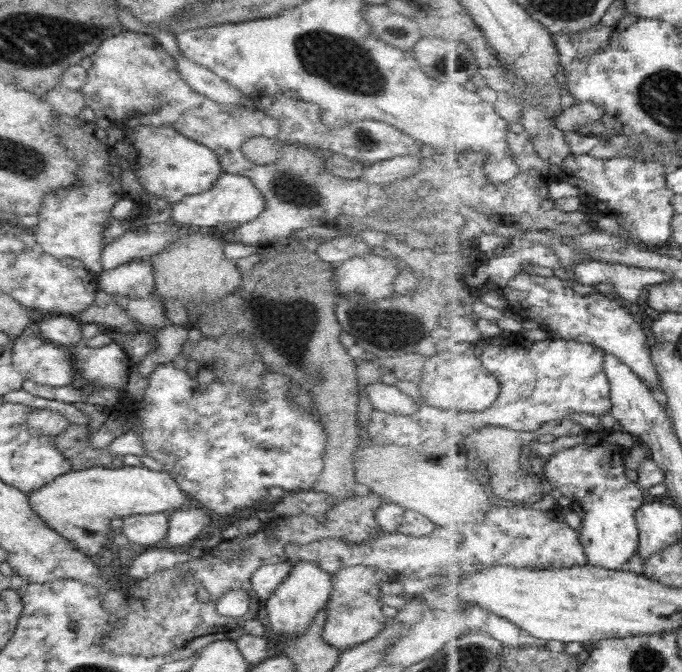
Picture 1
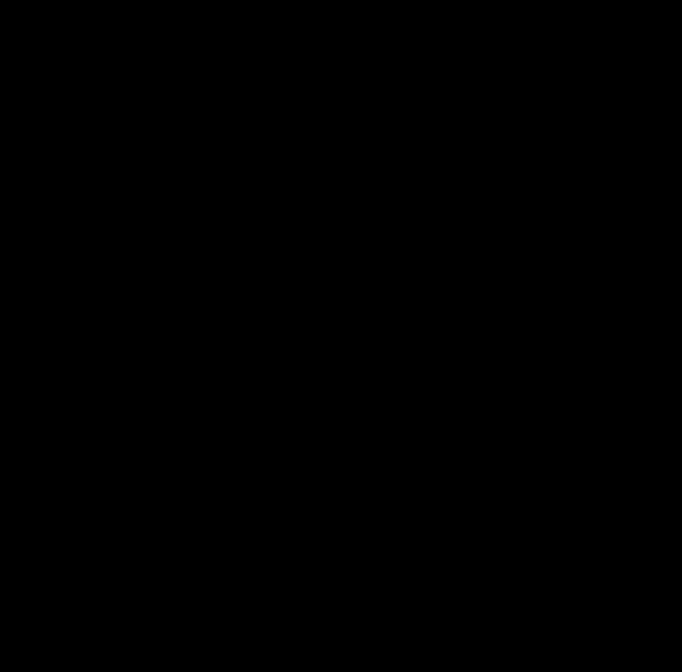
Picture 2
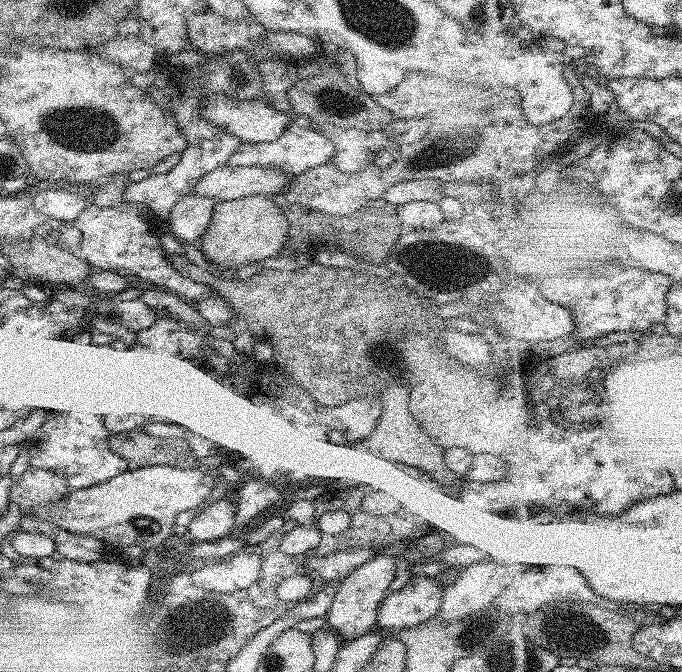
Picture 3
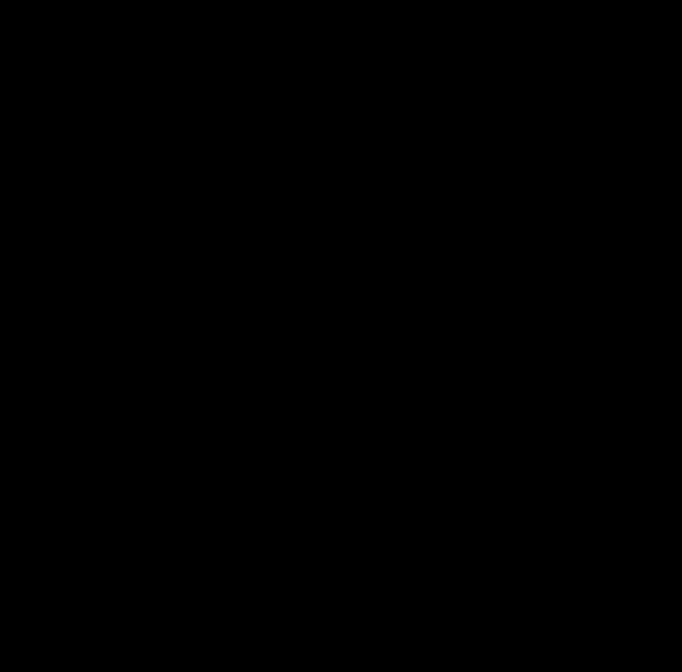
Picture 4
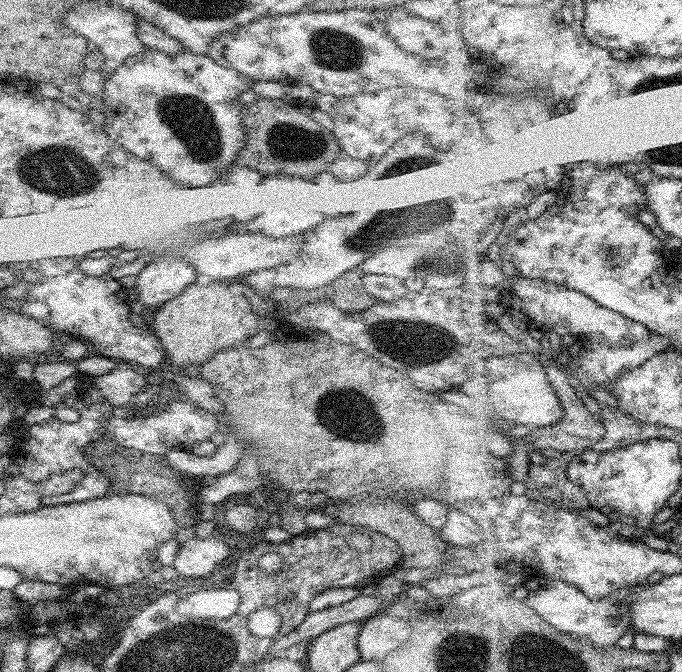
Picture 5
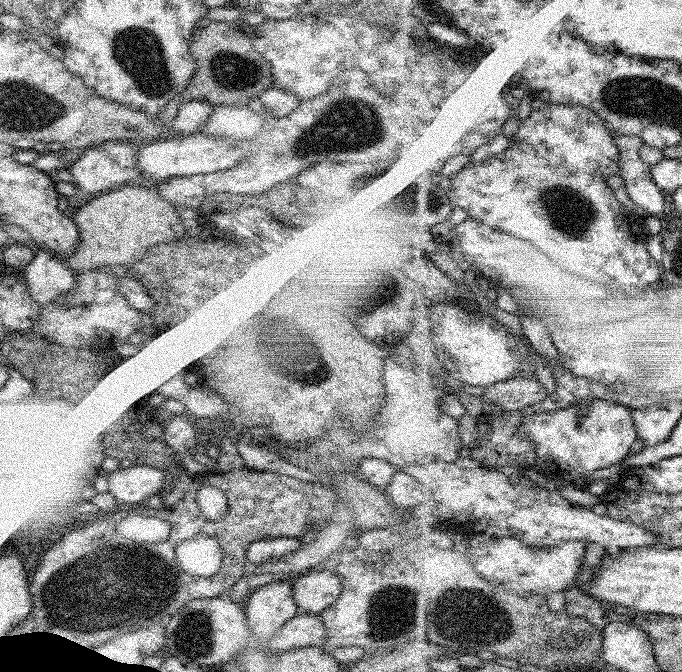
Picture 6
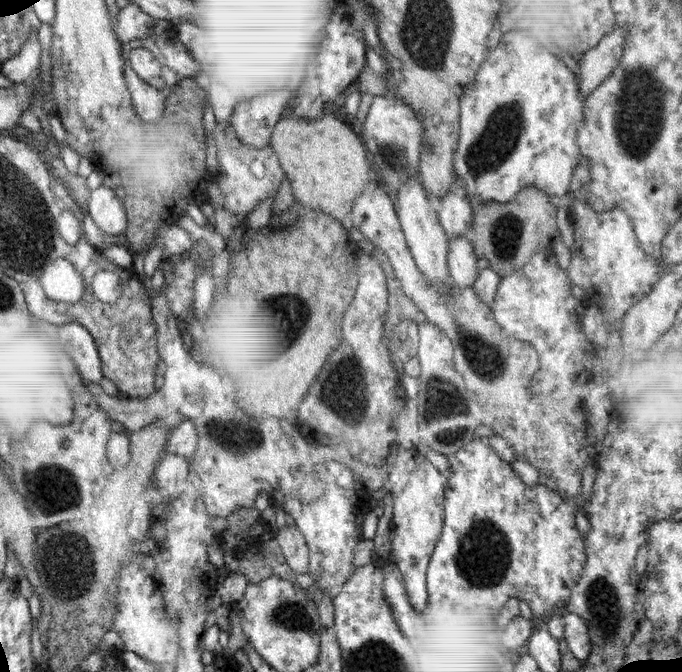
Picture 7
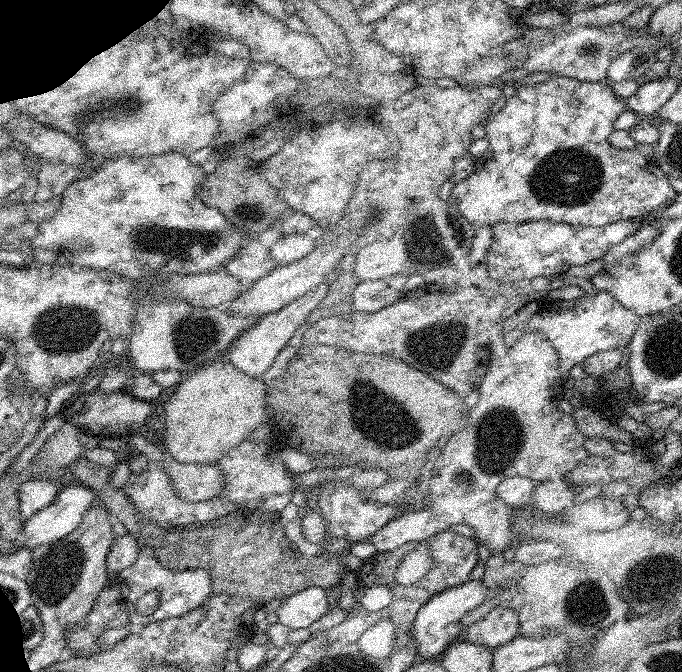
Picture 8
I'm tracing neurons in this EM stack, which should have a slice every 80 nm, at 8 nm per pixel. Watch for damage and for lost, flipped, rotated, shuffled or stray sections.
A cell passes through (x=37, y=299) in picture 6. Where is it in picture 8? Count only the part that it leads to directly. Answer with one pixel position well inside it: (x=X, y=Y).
(x=194, y=484)

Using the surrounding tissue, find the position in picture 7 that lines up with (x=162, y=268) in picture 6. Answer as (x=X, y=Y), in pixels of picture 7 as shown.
(x=300, y=215)

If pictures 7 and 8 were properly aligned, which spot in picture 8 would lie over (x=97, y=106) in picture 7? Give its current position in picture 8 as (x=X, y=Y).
(x=200, y=639)

